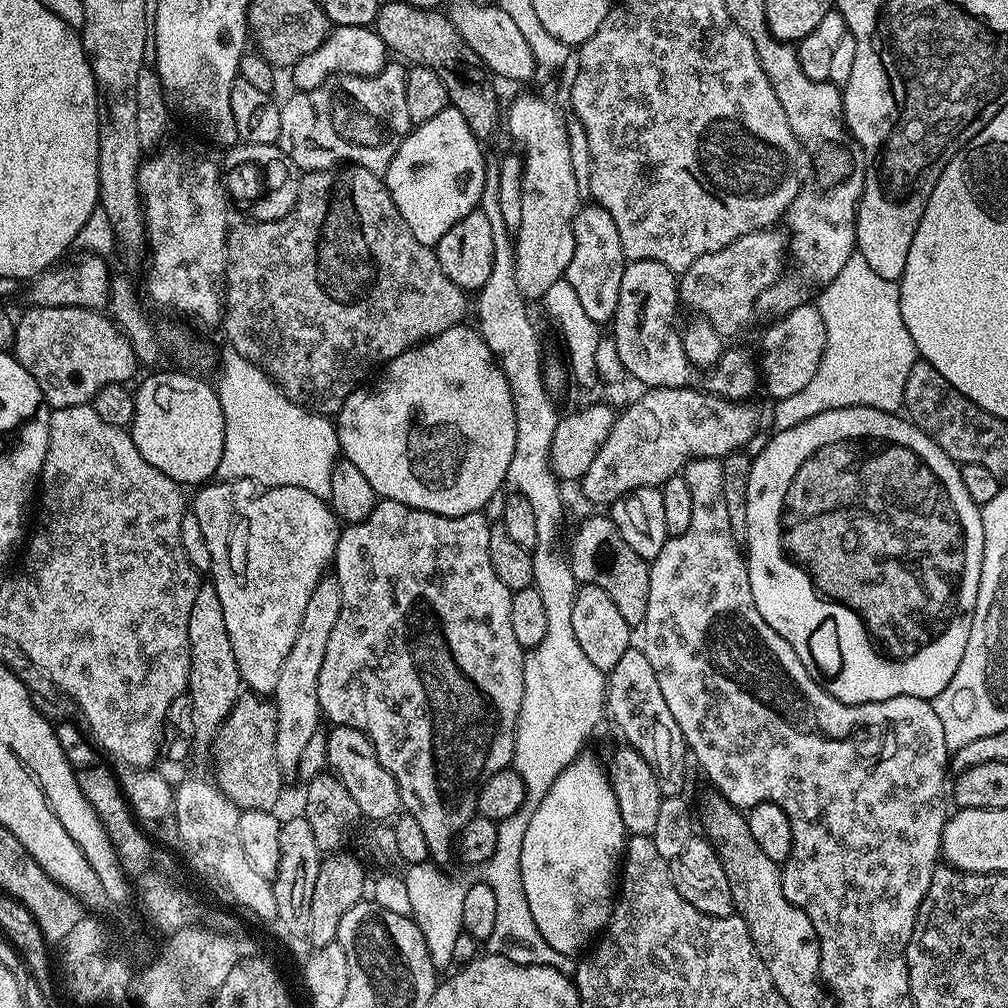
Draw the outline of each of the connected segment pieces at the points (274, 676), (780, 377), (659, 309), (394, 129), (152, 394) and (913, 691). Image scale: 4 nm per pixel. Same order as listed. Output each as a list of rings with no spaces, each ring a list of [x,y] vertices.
[[[221,480],[208,482],[195,489],[196,497],[191,497],[191,515],[198,518],[202,526],[202,534],[206,537],[206,546],[210,546],[212,570],[210,582],[218,590],[218,598],[222,602],[222,618],[226,618],[226,634],[230,634],[230,646],[234,646],[234,658],[238,662],[241,681],[257,694],[275,693],[278,686],[278,674],[282,674],[282,662],[286,662],[286,654],[290,654],[290,646],[294,646],[294,638],[298,638],[298,626],[302,626],[302,614],[306,614],[306,602],[310,602],[310,594],[314,594],[314,586],[329,571],[336,559],[336,543],[342,531],[336,513],[332,511],[327,500],[310,494],[310,490],[302,490],[298,486],[266,486],[257,480]]]
[[[805,302],[779,317],[764,332],[764,341],[758,351],[758,364],[762,369],[762,384],[768,387],[773,401],[790,398],[810,383],[810,378],[822,362],[826,350],[826,322],[815,303]]]
[[[634,260],[625,263],[622,274],[622,286],[618,290],[618,310],[611,325],[611,335],[617,344],[618,358],[629,377],[650,388],[687,388],[693,383],[694,368],[687,360],[686,351],[680,341],[680,332],[672,329],[676,320],[676,304],[678,305],[678,276],[671,272],[662,262],[653,260]]]
[[[385,63],[384,69],[373,76],[332,76],[322,86],[309,92],[293,91],[288,101],[280,104],[280,147],[304,172],[321,172],[323,168],[335,168],[341,162],[357,168],[365,168],[377,174],[383,174],[390,166],[394,154],[400,149],[400,143],[408,137],[414,125],[410,110],[406,110],[405,65]]]
[[[156,372],[146,377],[134,393],[136,405],[130,431],[138,454],[142,454],[154,470],[162,470],[162,474],[181,486],[200,486],[211,481],[218,470],[218,462],[222,462],[224,445],[224,415],[215,387],[188,372]]]
[[[850,406],[849,408],[839,408],[838,410],[826,410],[822,414],[814,414],[814,418],[806,418],[806,422],[798,422],[786,430],[776,432],[773,437],[773,440],[757,456],[755,454],[752,460],[752,469],[749,472],[749,488],[746,494],[746,514],[742,518],[743,523],[748,523],[746,563],[748,577],[750,578],[750,590],[754,598],[754,606],[758,606],[758,614],[762,614],[762,618],[766,623],[778,635],[786,638],[786,642],[790,642],[794,654],[798,654],[802,666],[806,666],[806,670],[814,679],[819,680],[820,685],[831,696],[838,698],[844,704],[873,704],[879,700],[894,698],[895,696],[913,696],[929,702],[935,701],[936,696],[942,694],[942,690],[946,690],[950,678],[954,678],[954,670],[958,670],[958,662],[962,662],[962,654],[966,654],[966,642],[970,638],[970,626],[972,625],[972,615],[976,609],[980,571],[982,570],[982,558],[984,557],[984,535],[982,534],[982,518],[980,517],[981,505],[976,504],[974,498],[970,498],[970,494],[966,494],[966,486],[962,486],[960,465],[955,460],[950,459],[911,420],[894,412],[883,412],[866,406]]]

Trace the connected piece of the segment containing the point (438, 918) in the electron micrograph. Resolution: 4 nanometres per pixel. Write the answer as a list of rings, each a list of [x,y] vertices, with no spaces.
[[[432,862],[409,863],[406,870],[408,872],[405,871],[402,877],[410,897],[411,917],[426,938],[430,962],[437,970],[451,969],[454,938],[458,938],[458,934],[462,931],[460,919],[462,918],[462,898],[466,898],[465,881],[447,880],[440,873],[443,871]]]

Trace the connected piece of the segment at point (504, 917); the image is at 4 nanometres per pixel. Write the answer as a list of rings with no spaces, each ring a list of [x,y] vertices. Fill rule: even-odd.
[[[489,139],[483,147],[486,178],[479,211],[486,214],[493,231],[494,259],[490,277],[477,293],[476,326],[486,346],[490,346],[493,356],[500,361],[500,369],[506,374],[506,382],[514,398],[516,437],[507,483],[513,484],[516,487],[513,489],[524,496],[534,509],[538,542],[531,549],[534,566],[532,582],[538,594],[542,594],[546,609],[546,635],[538,646],[527,649],[524,658],[522,706],[516,723],[511,767],[521,776],[525,798],[516,813],[499,821],[498,846],[482,866],[483,883],[494,890],[494,898],[498,901],[498,922],[494,922],[494,934],[490,934],[486,948],[493,956],[505,956],[507,960],[519,964],[550,966],[568,974],[574,968],[573,957],[558,954],[558,950],[554,950],[554,946],[538,934],[534,918],[530,918],[530,904],[526,902],[526,890],[522,890],[522,842],[534,810],[538,810],[542,798],[546,798],[558,774],[562,774],[562,770],[566,770],[566,766],[570,766],[585,751],[588,735],[599,726],[600,719],[605,719],[606,676],[598,670],[598,666],[592,665],[590,658],[586,658],[582,646],[578,646],[578,638],[574,638],[574,622],[570,622],[578,585],[565,555],[556,546],[556,531],[564,516],[564,496],[560,493],[561,481],[556,479],[550,466],[550,442],[554,442],[554,430],[561,413],[556,412],[553,393],[544,383],[546,355],[528,314],[528,302],[518,289],[515,243],[512,233],[506,230],[499,205],[499,175],[504,149],[495,140]]]

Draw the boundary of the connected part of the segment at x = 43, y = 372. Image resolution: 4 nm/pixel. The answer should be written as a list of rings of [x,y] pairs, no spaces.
[[[35,306],[29,309],[16,320],[16,340],[11,351],[38,382],[43,403],[49,409],[86,404],[110,383],[129,383],[138,367],[136,351],[116,321],[103,311]]]

